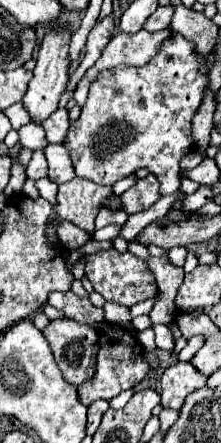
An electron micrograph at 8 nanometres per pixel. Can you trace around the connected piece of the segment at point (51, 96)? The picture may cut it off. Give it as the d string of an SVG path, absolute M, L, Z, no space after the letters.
M57 28L53 32L49 32L39 48L39 58L37 58L37 66L33 70L33 78L29 82L29 90L23 98L23 106L31 116L33 124L43 124L49 114L59 106L59 98L61 94L67 90L67 80L69 80L69 60L67 60L67 50L69 50L69 40L71 40L71 32L67 32L65 28Z

